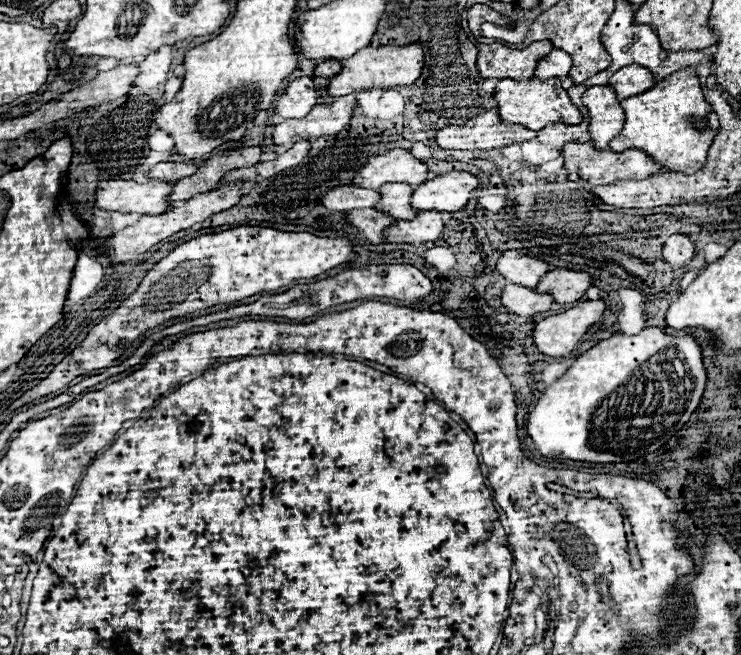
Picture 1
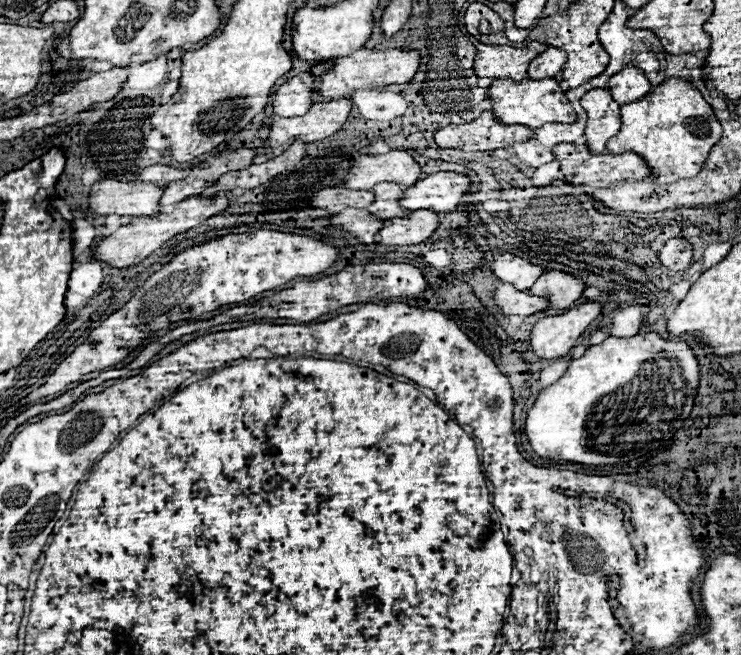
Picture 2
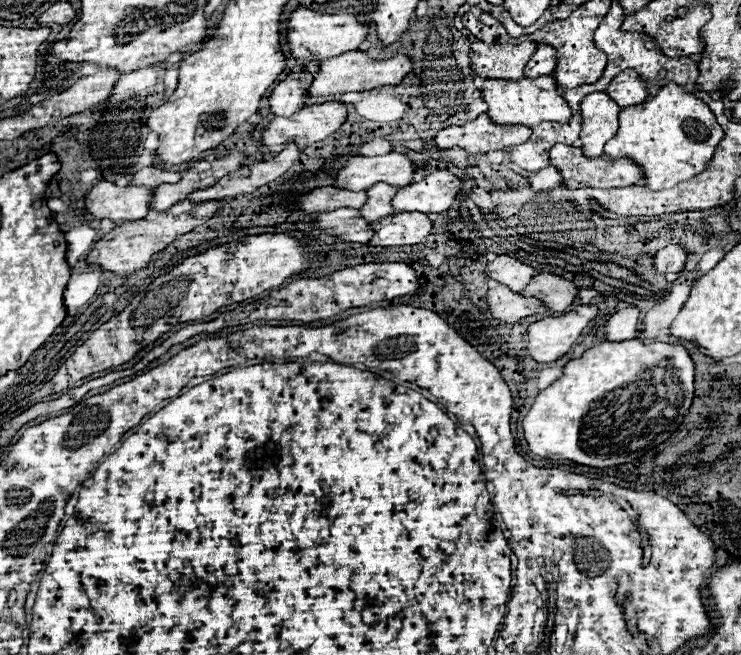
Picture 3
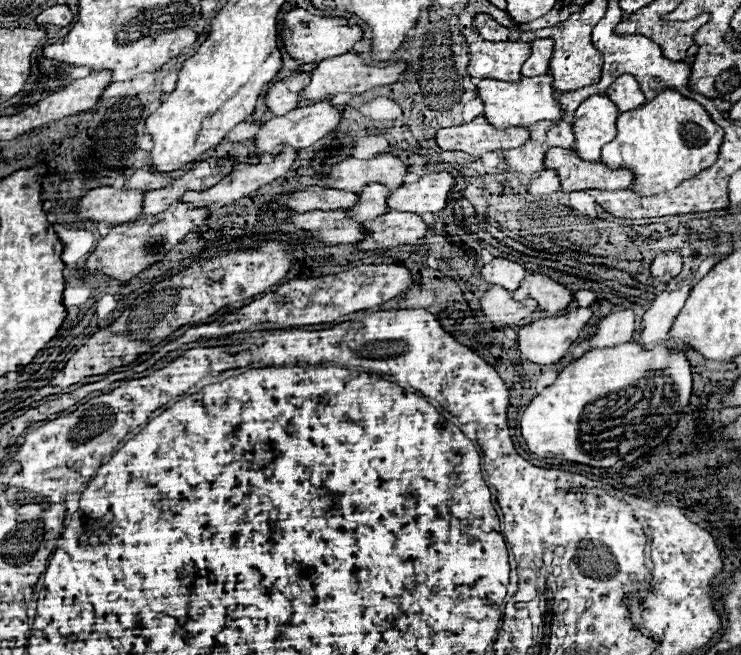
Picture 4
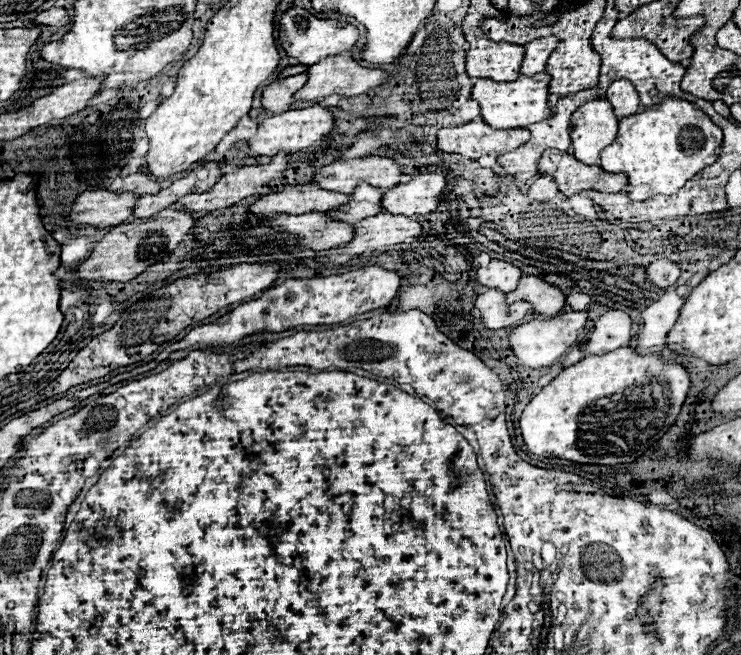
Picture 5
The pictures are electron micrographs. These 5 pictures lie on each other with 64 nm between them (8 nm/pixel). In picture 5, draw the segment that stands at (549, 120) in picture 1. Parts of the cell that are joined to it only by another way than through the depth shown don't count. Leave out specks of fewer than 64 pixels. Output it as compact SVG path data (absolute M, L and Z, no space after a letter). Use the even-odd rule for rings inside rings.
M536 74L532 78L520 76L514 82L494 82L490 78L480 78L472 88L472 100L478 100L482 118L492 128L526 128L528 124L554 116L552 108L548 106L550 78L550 74Z

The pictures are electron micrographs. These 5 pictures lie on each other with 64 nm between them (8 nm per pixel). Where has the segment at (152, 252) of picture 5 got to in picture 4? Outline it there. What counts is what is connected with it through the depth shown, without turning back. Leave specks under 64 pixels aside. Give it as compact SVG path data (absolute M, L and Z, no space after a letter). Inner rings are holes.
M184 202L172 204L166 212L160 212L156 216L144 216L134 222L112 226L112 230L98 240L96 250L86 260L88 272L102 272L110 278L116 278L120 282L126 282L146 270L150 264L158 262L160 256L164 256L168 250L172 250L188 232L192 232L196 226L200 226L210 216L210 208L186 208Z

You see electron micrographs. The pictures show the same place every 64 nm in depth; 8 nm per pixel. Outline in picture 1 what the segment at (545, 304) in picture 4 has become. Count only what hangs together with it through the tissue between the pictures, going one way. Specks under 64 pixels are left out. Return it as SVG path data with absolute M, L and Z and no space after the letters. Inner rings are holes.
M554 268L536 286L536 292L542 294L554 294L554 300L558 304L570 304L580 300L586 290L592 286L594 276L582 270L568 270L568 268Z

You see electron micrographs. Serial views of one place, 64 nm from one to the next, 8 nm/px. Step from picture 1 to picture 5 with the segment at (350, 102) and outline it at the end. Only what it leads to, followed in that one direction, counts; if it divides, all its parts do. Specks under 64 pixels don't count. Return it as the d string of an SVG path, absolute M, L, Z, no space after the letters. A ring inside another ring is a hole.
M320 104L302 108L302 110L288 110L280 116L270 116L262 120L256 136L248 140L248 146L256 156L276 156L278 152L284 152L284 150L298 152L300 148L308 148L314 142L318 142L320 138L324 138L332 130L332 126L334 126L332 112Z

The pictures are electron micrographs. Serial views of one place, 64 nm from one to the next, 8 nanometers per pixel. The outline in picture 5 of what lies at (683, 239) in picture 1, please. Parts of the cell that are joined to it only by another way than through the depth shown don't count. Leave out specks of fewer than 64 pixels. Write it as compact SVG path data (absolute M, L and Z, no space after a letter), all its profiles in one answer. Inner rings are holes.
M656 260L652 262L648 268L646 268L646 274L648 274L648 280L652 284L656 284L658 288L666 288L666 286L672 286L678 276L680 276L680 266L672 260Z

